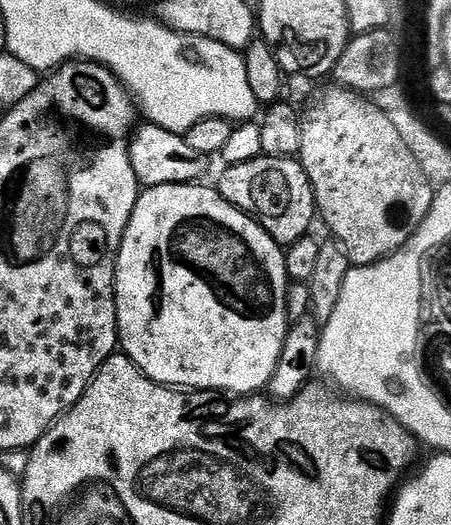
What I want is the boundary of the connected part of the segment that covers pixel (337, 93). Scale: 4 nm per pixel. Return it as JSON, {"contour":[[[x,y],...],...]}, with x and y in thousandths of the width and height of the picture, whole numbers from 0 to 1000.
{"contour":[[[754,164],[736,166],[738,168],[707,170],[705,175],[678,194],[676,213],[672,206],[672,211],[665,215],[672,270],[667,272],[663,303],[694,356],[710,417],[721,421],[736,448],[745,451],[745,455],[756,457],[761,469],[769,469],[776,505],[798,507],[803,503],[829,503],[831,497],[845,495],[854,488],[865,488],[871,480],[882,480],[882,476],[925,444],[925,432],[947,415],[960,392],[965,354],[947,339],[947,331],[938,331],[938,316],[929,316],[929,309],[920,309],[920,293],[911,293],[911,286],[902,286],[902,270],[894,270],[894,263],[885,263],[885,248],[876,248],[867,225],[858,225],[858,217],[849,217],[849,210],[840,210],[840,202],[827,196],[825,189],[812,187],[803,177],[787,175],[778,168],[758,168]]]}

